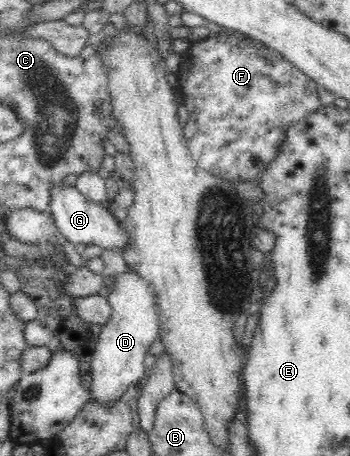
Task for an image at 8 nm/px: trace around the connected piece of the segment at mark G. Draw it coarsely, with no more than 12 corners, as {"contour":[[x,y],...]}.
{"contour":[[62,180],[49,188],[48,210],[75,245],[121,251],[123,223],[104,204]]}

